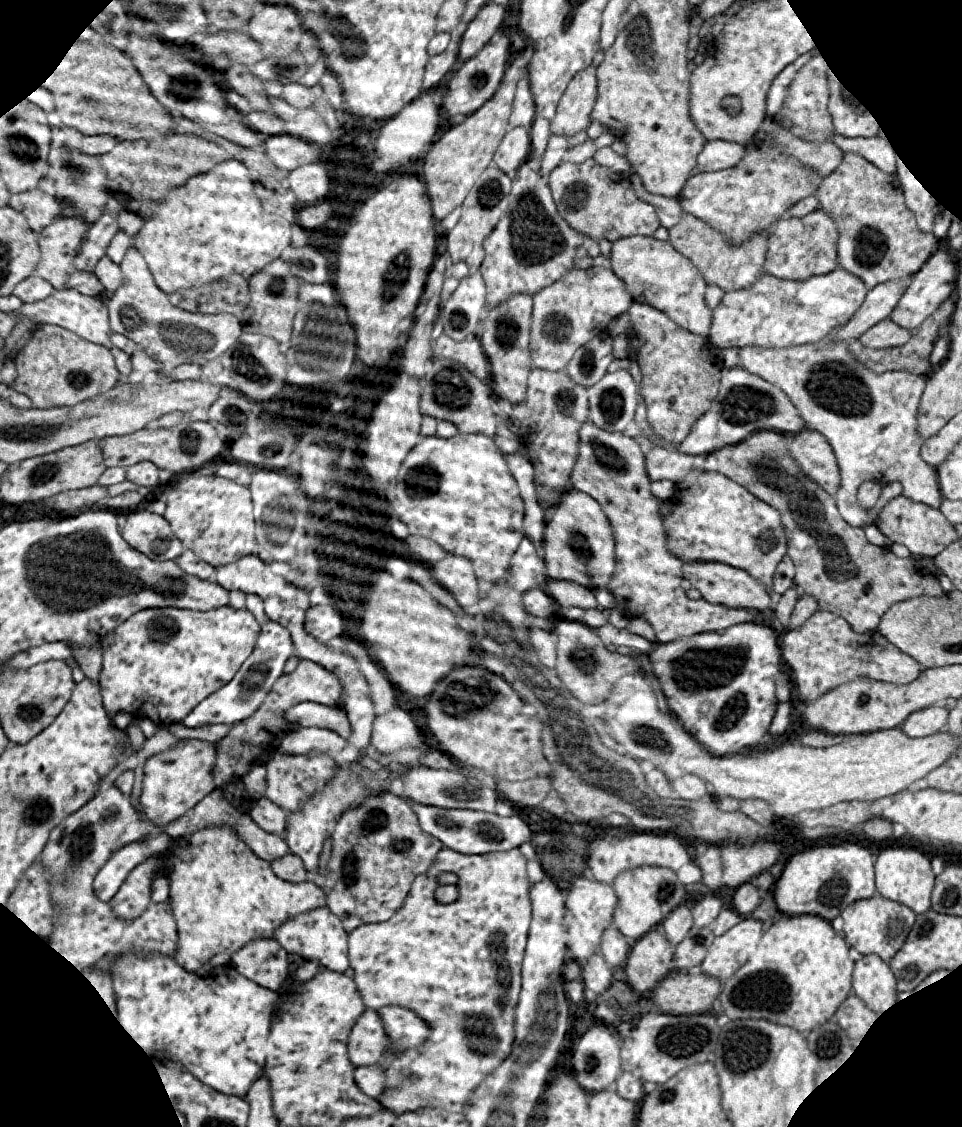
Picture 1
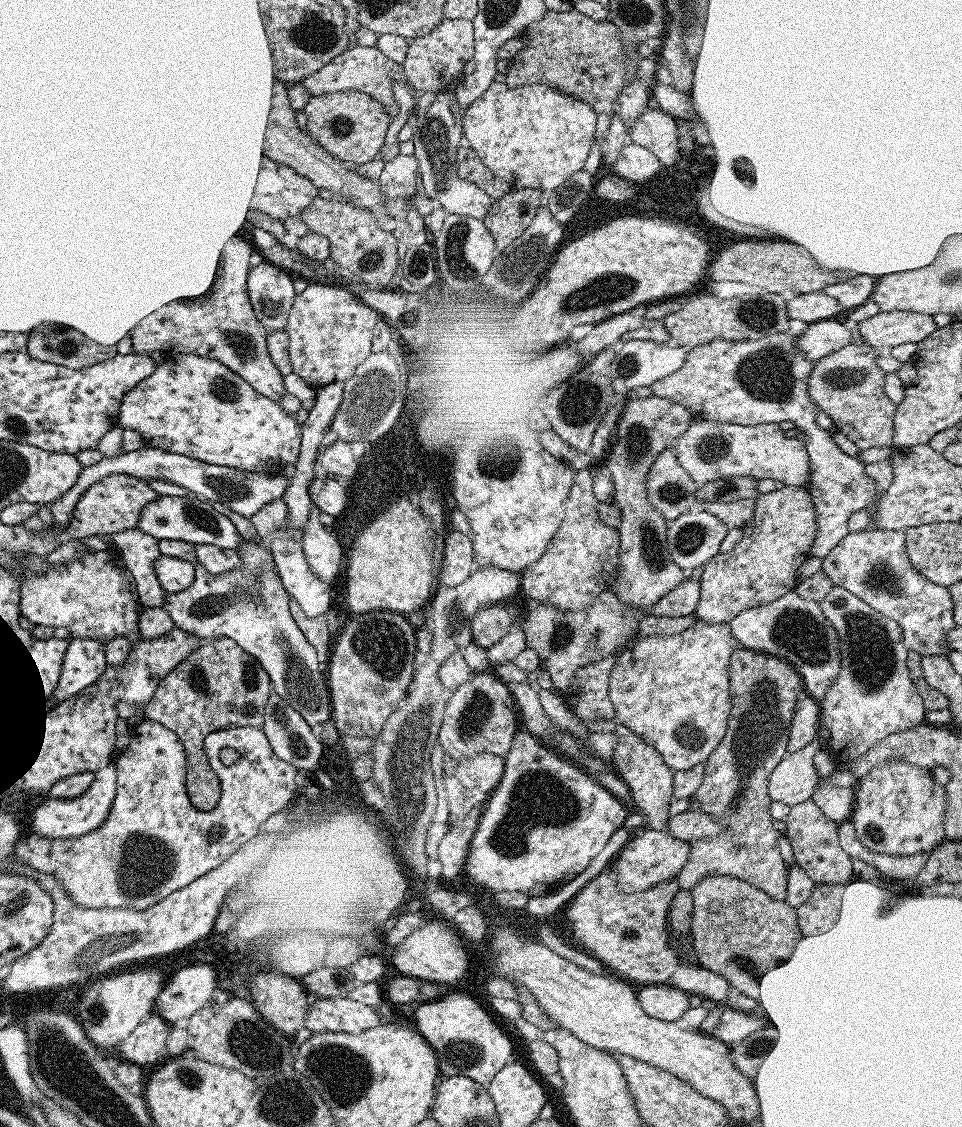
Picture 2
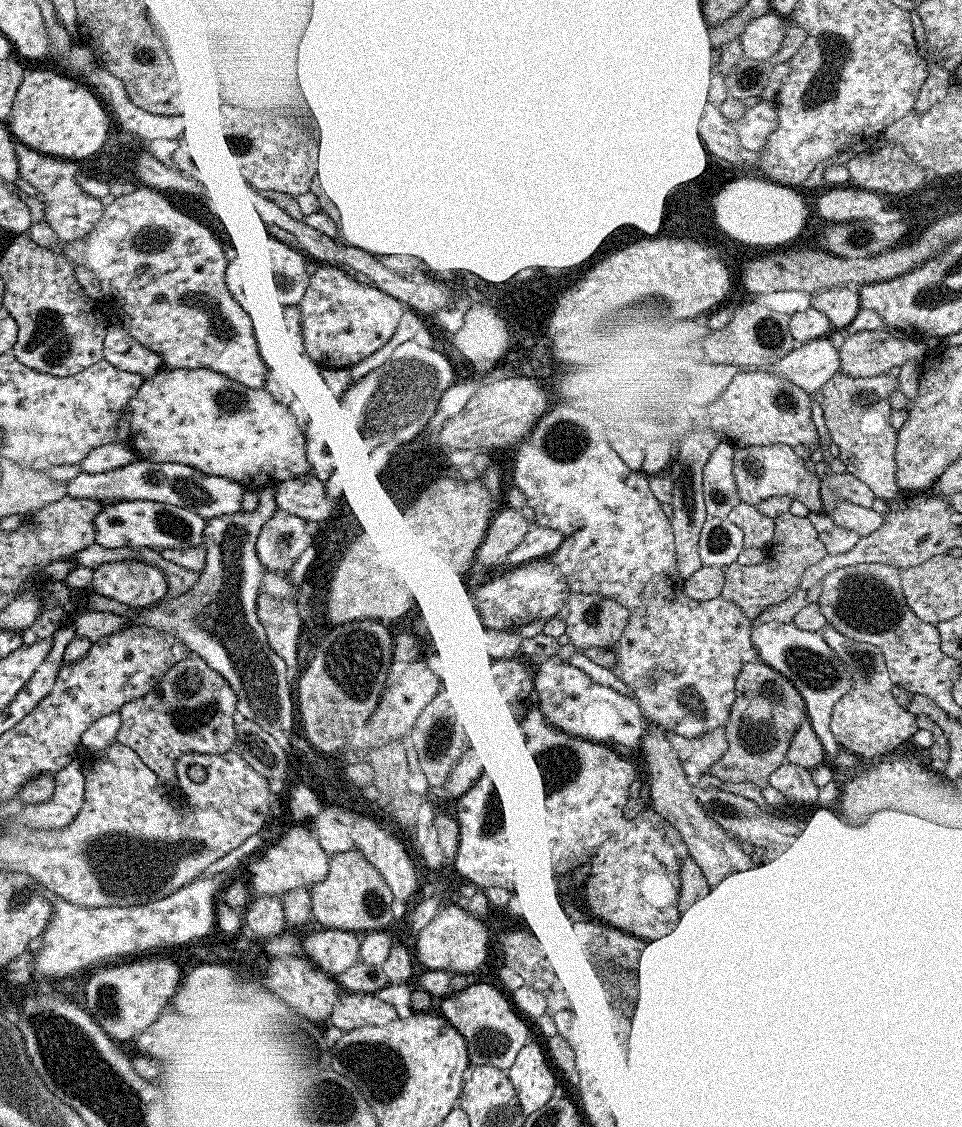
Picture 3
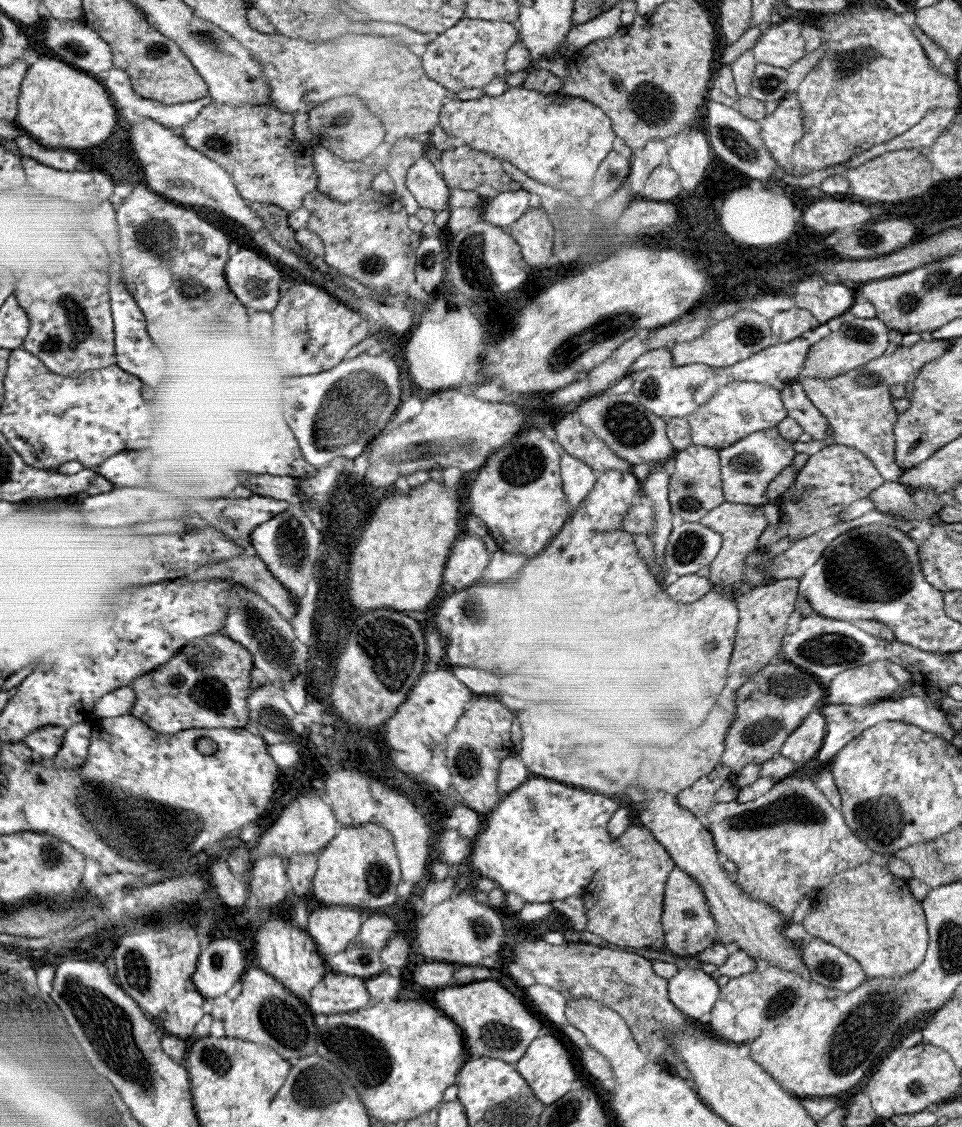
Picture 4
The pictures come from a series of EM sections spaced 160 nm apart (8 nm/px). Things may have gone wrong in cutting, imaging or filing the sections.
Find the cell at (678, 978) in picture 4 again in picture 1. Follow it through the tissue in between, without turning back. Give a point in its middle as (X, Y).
(922, 723)

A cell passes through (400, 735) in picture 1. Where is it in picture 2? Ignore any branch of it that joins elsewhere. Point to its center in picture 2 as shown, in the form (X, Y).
(311, 593)

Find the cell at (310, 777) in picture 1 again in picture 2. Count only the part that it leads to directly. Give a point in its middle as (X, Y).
(217, 560)

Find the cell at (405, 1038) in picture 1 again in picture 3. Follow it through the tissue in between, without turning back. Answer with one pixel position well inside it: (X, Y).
(69, 799)

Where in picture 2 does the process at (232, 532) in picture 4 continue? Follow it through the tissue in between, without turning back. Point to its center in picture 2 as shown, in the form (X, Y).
(252, 606)

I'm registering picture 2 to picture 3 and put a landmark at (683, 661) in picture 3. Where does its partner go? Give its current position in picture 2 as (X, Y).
(673, 681)

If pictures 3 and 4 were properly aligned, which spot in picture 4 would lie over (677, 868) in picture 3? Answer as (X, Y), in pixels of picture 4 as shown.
(664, 887)

